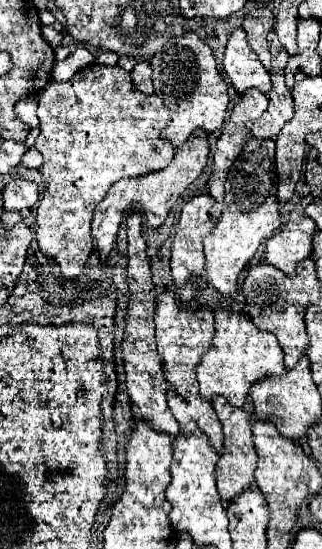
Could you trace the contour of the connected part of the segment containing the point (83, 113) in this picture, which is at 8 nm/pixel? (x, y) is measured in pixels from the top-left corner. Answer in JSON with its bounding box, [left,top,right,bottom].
[36,66,174,278]

